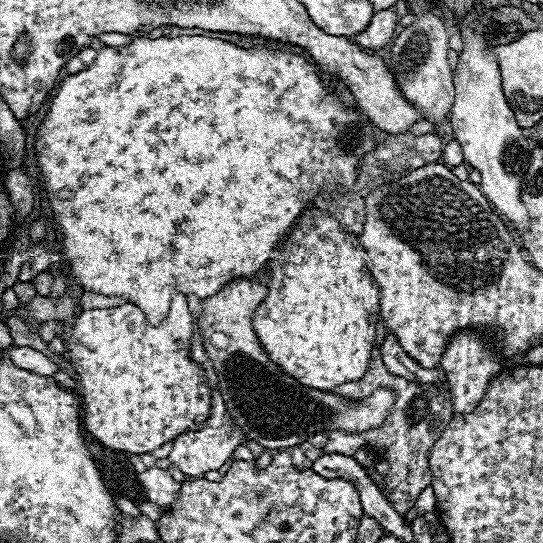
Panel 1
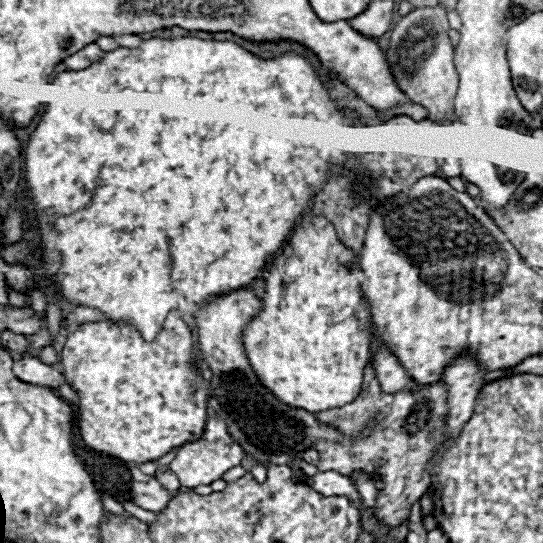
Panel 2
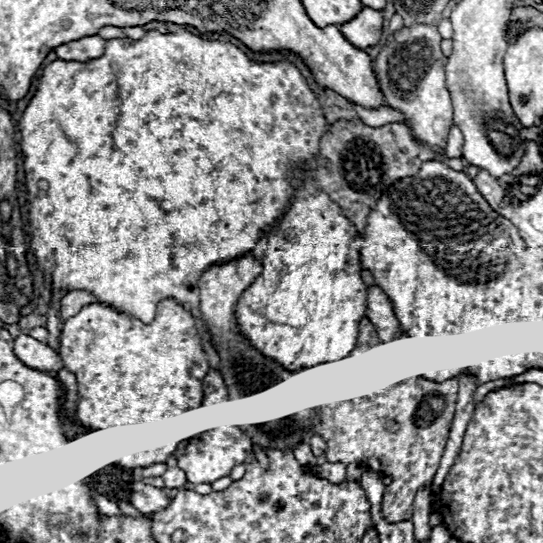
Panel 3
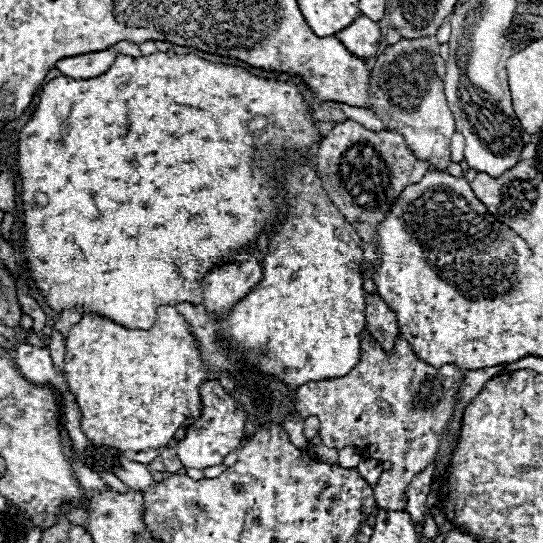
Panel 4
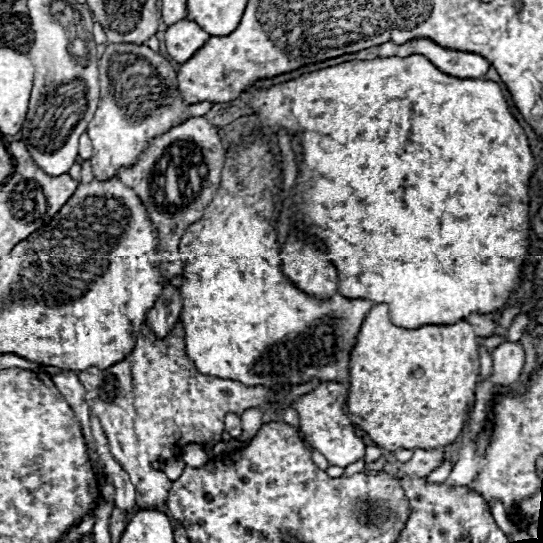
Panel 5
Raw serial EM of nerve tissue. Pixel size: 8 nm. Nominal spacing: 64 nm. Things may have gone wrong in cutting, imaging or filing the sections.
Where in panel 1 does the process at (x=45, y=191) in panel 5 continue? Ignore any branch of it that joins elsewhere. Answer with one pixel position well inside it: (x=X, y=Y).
(x=542, y=190)

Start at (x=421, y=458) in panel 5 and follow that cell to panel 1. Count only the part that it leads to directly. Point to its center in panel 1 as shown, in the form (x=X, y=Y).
(x=160, y=489)

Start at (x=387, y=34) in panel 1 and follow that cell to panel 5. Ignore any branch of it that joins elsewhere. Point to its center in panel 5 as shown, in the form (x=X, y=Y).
(x=183, y=39)

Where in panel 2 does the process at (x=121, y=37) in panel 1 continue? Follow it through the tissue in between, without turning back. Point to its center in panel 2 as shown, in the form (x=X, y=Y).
(x=132, y=41)

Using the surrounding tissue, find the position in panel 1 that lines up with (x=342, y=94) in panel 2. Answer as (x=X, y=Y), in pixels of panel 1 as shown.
(x=340, y=107)

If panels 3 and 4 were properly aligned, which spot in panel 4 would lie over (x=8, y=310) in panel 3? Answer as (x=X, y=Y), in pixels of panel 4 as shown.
(x=10, y=318)

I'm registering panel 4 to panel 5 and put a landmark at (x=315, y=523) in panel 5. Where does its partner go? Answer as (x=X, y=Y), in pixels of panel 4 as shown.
(x=227, y=523)

